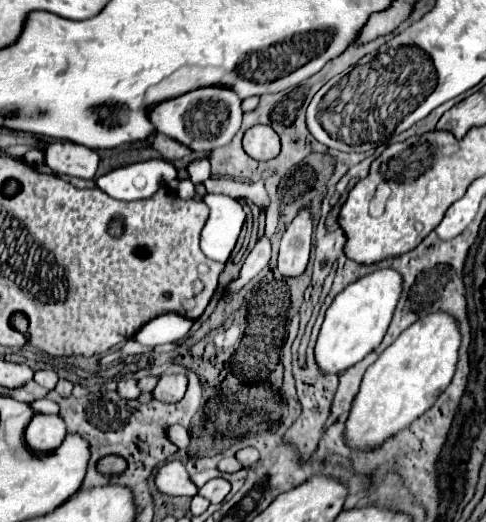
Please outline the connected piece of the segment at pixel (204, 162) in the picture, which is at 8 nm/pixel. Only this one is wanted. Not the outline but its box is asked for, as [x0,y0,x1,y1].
[187,158,209,184]

